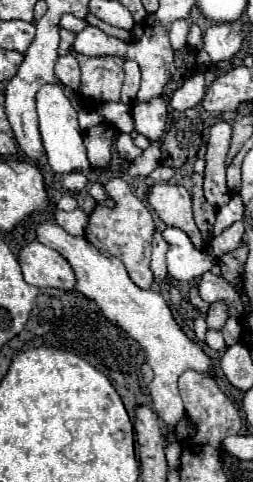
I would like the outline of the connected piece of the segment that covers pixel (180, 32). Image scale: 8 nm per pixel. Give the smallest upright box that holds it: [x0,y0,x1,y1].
[170,20,190,50]

